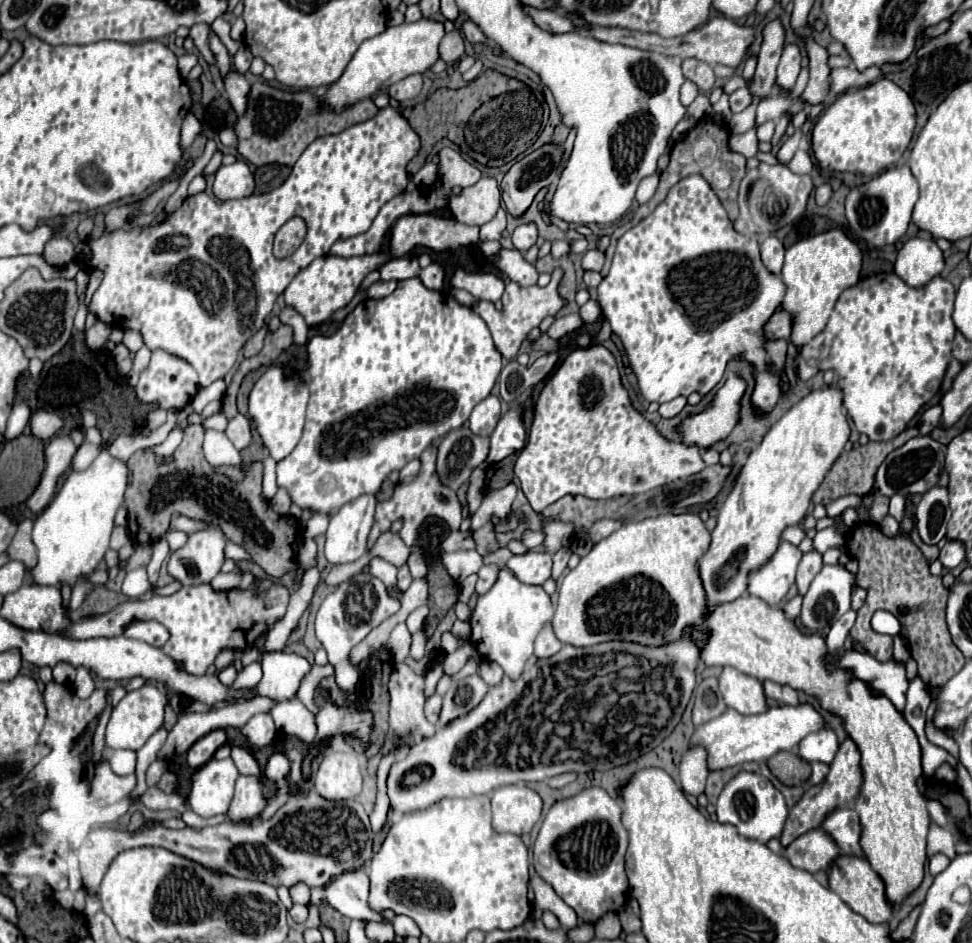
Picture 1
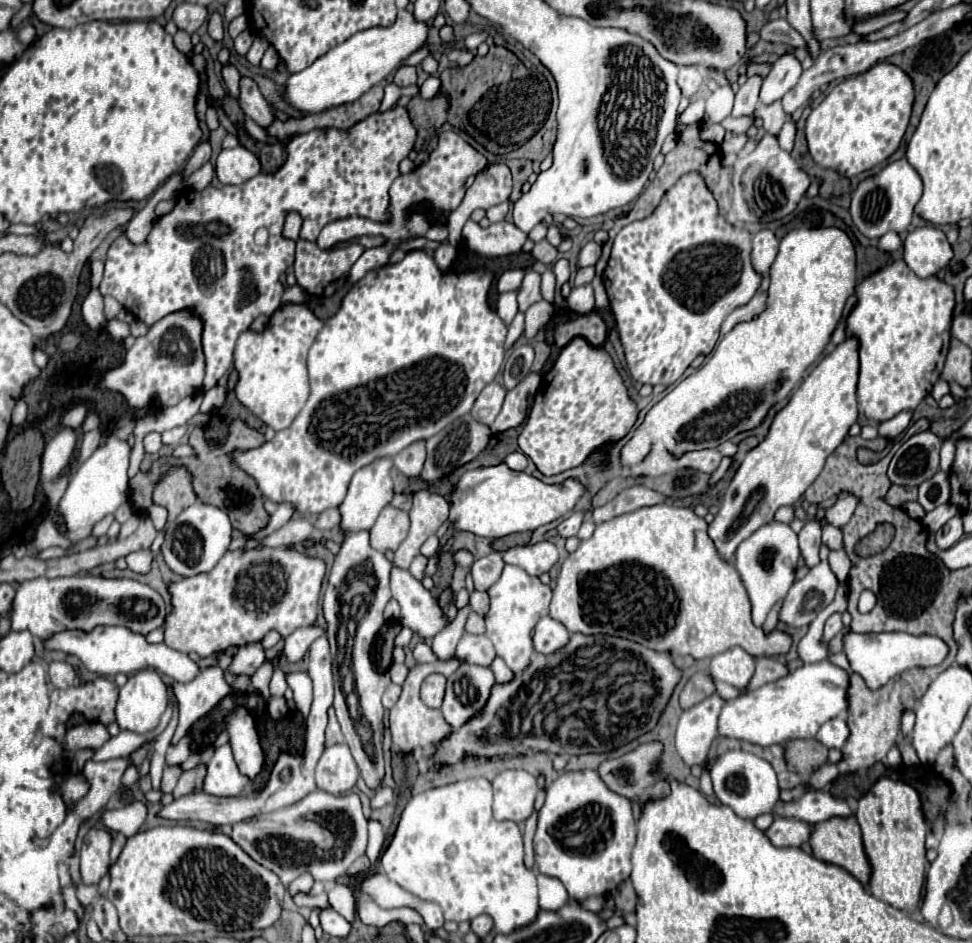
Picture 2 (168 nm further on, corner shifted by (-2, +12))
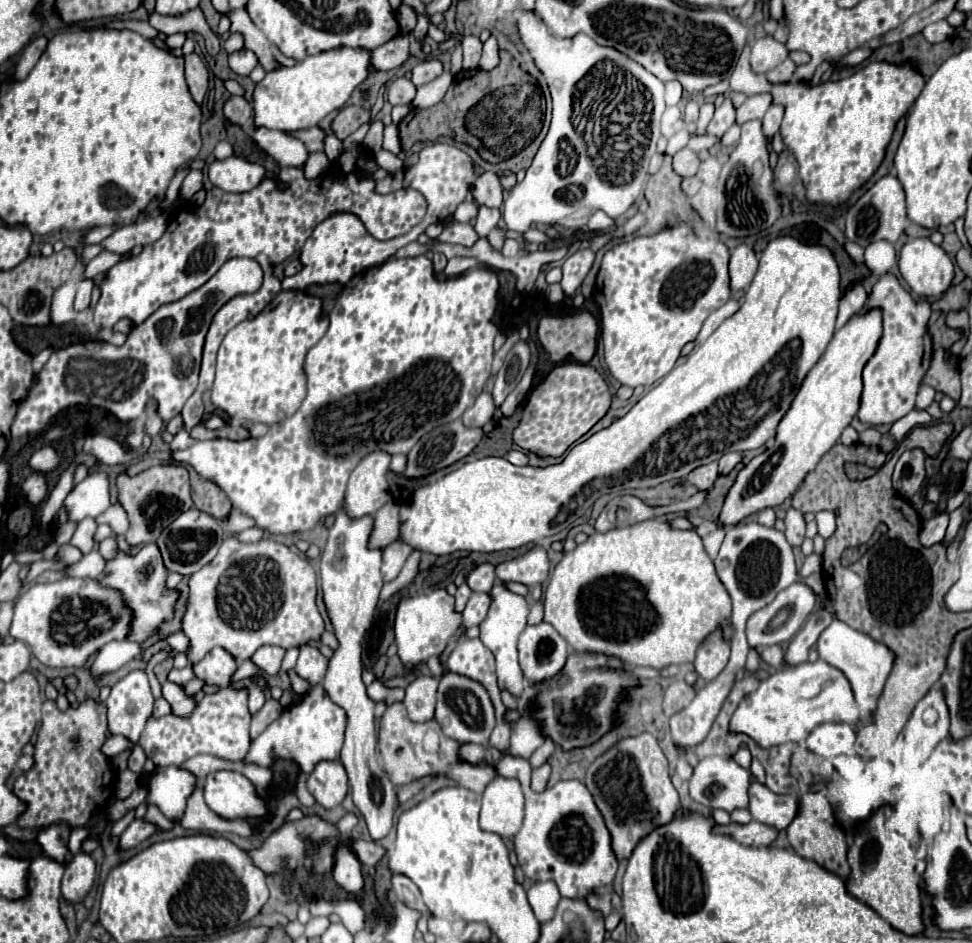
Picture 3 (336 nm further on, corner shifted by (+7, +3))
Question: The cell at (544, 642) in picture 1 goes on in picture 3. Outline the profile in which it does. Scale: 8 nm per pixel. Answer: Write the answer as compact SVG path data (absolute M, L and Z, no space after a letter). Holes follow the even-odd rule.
M550 623L526 627L518 641L520 667L530 685L554 681L568 657L568 643Z

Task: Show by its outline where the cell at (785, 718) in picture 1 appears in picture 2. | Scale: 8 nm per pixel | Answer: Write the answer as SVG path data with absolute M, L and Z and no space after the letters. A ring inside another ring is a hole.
M829 660L799 666L775 682L745 692L735 700L727 700L721 710L719 734L761 746L771 746L779 742L785 744L795 738L813 738L821 724L847 710L847 690L849 672L831 664Z

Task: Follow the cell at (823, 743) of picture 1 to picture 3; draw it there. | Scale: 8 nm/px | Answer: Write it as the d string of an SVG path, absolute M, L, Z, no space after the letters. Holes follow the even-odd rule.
M846 723L818 725L806 739L808 749L822 757L836 757L840 753L852 753L854 731Z

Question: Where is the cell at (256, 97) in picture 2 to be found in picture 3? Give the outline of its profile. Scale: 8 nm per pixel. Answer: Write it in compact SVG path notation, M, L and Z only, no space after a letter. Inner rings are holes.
M256 125L250 127L252 129L252 139L268 153L272 155L280 165L288 167L300 167L308 153L304 149L304 143L300 139L294 139L282 131L272 131L272 129L260 129Z

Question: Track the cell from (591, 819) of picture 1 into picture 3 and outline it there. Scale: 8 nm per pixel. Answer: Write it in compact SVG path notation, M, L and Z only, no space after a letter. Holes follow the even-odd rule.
M558 781L554 787L536 793L524 789L526 815L524 825L514 837L518 863L532 881L552 879L562 897L586 899L596 887L614 883L618 871L618 857L612 849L612 835L604 825L592 795L582 781Z

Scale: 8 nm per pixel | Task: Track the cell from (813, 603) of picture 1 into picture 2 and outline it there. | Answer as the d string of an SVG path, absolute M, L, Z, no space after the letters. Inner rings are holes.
M821 546L821 562L809 570L809 574L797 580L779 610L779 622L785 626L807 626L817 616L817 610L825 608L837 590L837 578L827 564L829 548Z

